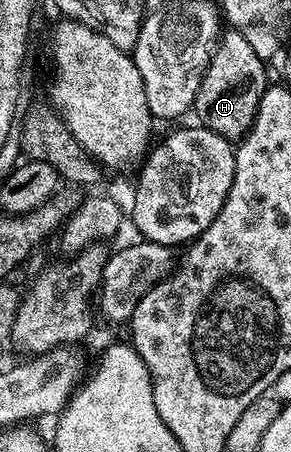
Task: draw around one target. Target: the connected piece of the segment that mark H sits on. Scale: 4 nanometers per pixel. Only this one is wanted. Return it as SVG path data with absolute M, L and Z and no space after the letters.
M228 27L221 32L216 42L216 50L212 53L210 63L202 75L202 83L198 87L194 114L203 128L222 135L233 143L239 142L252 130L256 118L259 101L270 86L268 73L264 70L265 58L254 55L254 47L242 39L240 32Z

